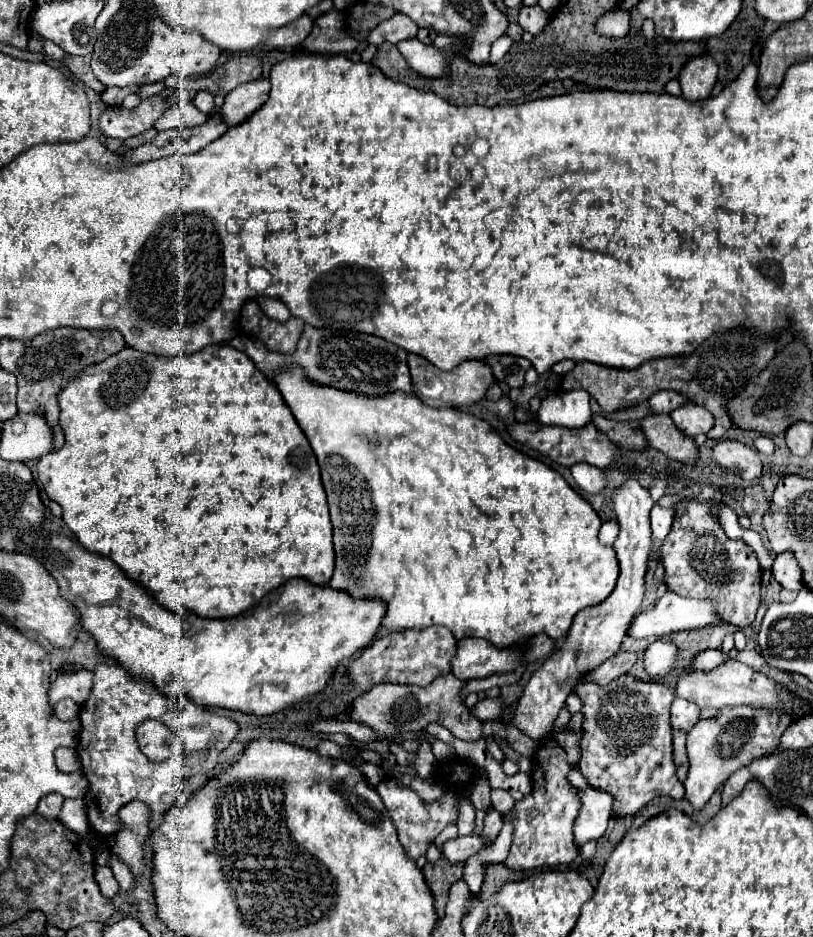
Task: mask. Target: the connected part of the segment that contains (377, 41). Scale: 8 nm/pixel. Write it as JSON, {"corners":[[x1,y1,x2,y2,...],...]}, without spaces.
{"corners":[[397,12,389,20,381,22,375,30,371,30,367,42,375,44,375,46,381,46,383,42,397,44,397,42,411,38,411,36,417,36,417,24,413,24,411,18,407,18,405,14]]}

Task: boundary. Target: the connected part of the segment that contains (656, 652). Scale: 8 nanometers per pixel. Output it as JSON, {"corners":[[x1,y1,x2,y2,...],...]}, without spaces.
{"corners":[[665,638,651,642,643,650,643,666,649,672,649,676,653,676,657,680,663,680,671,672,675,672,677,652,679,652,679,648]]}

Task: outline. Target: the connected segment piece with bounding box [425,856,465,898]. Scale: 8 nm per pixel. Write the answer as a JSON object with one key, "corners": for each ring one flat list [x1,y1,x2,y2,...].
{"corners":[[441,856,435,864,425,864,425,874,431,872,429,876,425,876,431,892,437,898,443,898,443,894,449,892,449,886,463,876,463,866,465,862,451,864,445,856]]}

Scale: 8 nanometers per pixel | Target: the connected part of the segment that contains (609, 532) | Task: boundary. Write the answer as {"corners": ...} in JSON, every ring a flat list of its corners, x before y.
{"corners":[[615,520,603,522,603,526,599,530,599,542,605,544,605,546,613,546,617,536,619,536,619,524]]}

